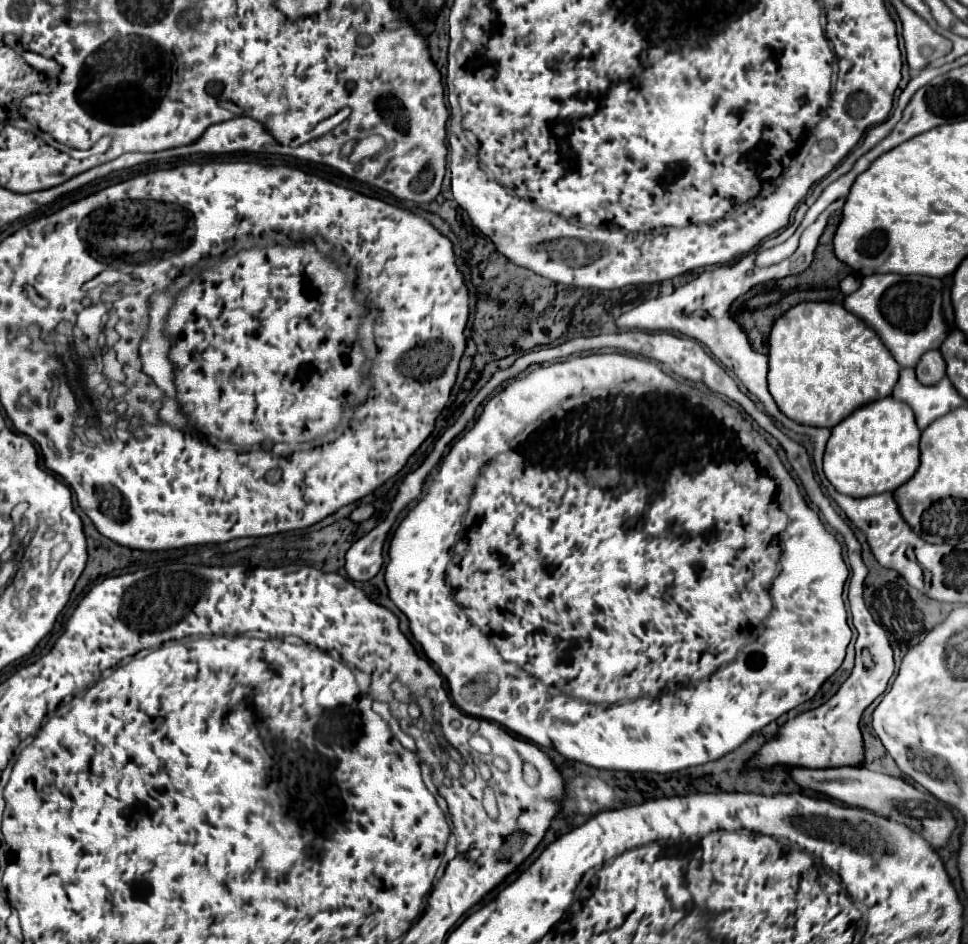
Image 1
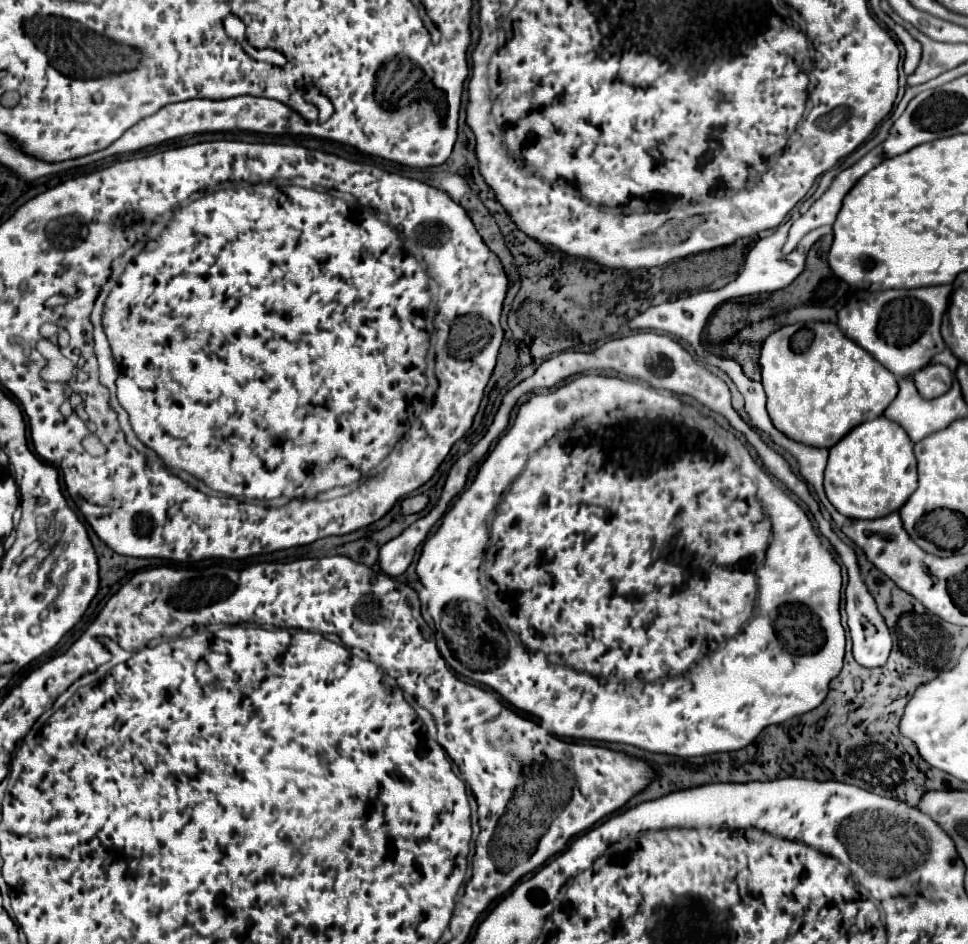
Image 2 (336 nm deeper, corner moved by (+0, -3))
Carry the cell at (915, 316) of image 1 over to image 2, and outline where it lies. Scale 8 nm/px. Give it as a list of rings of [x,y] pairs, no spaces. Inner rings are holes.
[[[927,286],[915,290],[883,290],[883,292],[857,292],[839,310],[841,332],[873,354],[889,372],[911,376],[931,362],[931,358],[945,348],[939,334],[943,314],[949,306],[951,286]]]

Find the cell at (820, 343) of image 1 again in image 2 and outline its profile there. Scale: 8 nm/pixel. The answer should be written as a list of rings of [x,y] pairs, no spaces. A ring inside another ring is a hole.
[[[797,322],[791,326],[783,326],[777,332],[769,334],[761,348],[761,384],[767,394],[767,412],[777,430],[781,430],[791,440],[813,444],[821,448],[831,448],[837,444],[851,428],[877,418],[885,412],[891,400],[897,396],[897,378],[883,368],[869,352],[849,340],[839,332],[837,324],[831,322]]]

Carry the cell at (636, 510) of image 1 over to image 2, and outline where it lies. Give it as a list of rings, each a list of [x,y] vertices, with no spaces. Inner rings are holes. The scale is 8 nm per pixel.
[[[581,374],[581,376],[577,376],[577,378],[575,378],[575,380],[571,380],[571,382],[567,382],[567,384],[563,384],[563,386],[559,386],[559,388],[555,388],[555,390],[549,390],[549,392],[545,392],[545,394],[533,394],[533,396],[531,396],[531,398],[529,398],[529,400],[527,400],[527,402],[523,402],[523,404],[521,404],[521,406],[519,406],[519,410],[517,410],[517,414],[515,414],[515,420],[513,420],[513,424],[511,424],[511,426],[509,426],[509,428],[507,428],[507,430],[505,430],[505,432],[503,432],[503,436],[501,436],[501,438],[499,438],[499,440],[497,440],[497,444],[495,444],[495,446],[493,446],[493,450],[491,450],[491,452],[489,452],[489,454],[487,454],[487,456],[485,456],[485,460],[483,460],[483,462],[481,462],[481,466],[479,466],[479,470],[477,470],[477,476],[475,476],[475,480],[473,480],[473,482],[471,482],[471,486],[469,486],[469,488],[465,488],[465,490],[463,490],[463,494],[459,494],[459,498],[457,498],[457,500],[455,500],[455,504],[453,504],[453,506],[451,506],[451,508],[449,508],[449,510],[447,510],[447,512],[445,512],[445,516],[443,516],[443,518],[441,518],[441,524],[439,524],[439,528],[437,528],[437,530],[435,530],[435,532],[433,532],[433,534],[431,534],[431,536],[429,536],[429,538],[427,538],[427,540],[425,540],[425,542],[423,542],[423,546],[421,546],[421,556],[419,556],[419,562],[417,562],[417,566],[415,566],[415,572],[417,572],[417,576],[419,576],[419,582],[421,582],[421,584],[423,584],[423,586],[425,586],[425,590],[427,590],[427,592],[429,592],[429,602],[427,602],[427,610],[429,610],[429,614],[431,614],[431,616],[432,616],[432,618],[433,618],[433,620],[434,620],[434,621],[435,621],[435,627],[436,627],[436,632],[435,632],[435,639],[436,639],[436,643],[437,643],[437,645],[439,645],[439,644],[442,644],[442,643],[445,643],[445,644],[447,644],[447,640],[445,640],[445,636],[443,636],[443,634],[441,634],[441,631],[440,631],[440,628],[439,628],[439,627],[440,627],[440,622],[441,622],[441,619],[443,619],[443,616],[444,616],[444,615],[445,615],[445,616],[446,616],[446,615],[447,615],[447,609],[444,609],[444,608],[445,608],[445,607],[446,607],[446,606],[447,606],[447,605],[448,605],[448,604],[451,604],[451,602],[463,602],[463,601],[470,601],[470,602],[471,602],[471,601],[474,601],[474,602],[477,602],[477,603],[478,603],[478,604],[479,604],[479,602],[483,602],[483,598],[485,598],[485,600],[489,600],[489,604],[493,604],[493,606],[495,606],[495,608],[497,608],[497,610],[499,610],[499,612],[501,612],[501,616],[505,616],[505,622],[507,622],[507,624],[509,624],[509,628],[513,628],[513,634],[515,634],[515,638],[513,638],[513,640],[511,640],[511,636],[509,636],[509,634],[507,634],[507,632],[505,632],[505,630],[503,630],[503,626],[501,626],[501,624],[491,624],[491,628],[481,628],[481,634],[479,634],[479,638],[473,638],[473,640],[465,640],[465,644],[459,644],[459,646],[449,646],[449,644],[447,644],[447,648],[449,648],[449,650],[451,650],[451,658],[449,658],[449,660],[453,660],[453,662],[451,662],[451,664],[453,664],[453,666],[451,666],[451,668],[453,668],[453,670],[455,670],[455,672],[457,672],[457,674],[461,674],[461,676],[465,676],[465,678],[469,678],[469,680],[473,680],[473,682],[477,682],[477,684],[485,684],[485,686],[489,686],[489,688],[491,688],[491,690],[495,690],[495,692],[497,692],[497,694],[499,694],[499,696],[501,696],[501,698],[503,698],[503,700],[505,700],[505,702],[509,702],[509,704],[511,704],[511,706],[513,706],[513,708],[517,708],[517,710],[519,710],[519,712],[523,712],[523,714],[529,714],[529,716],[533,716],[533,718],[537,718],[537,720],[539,720],[539,724],[543,724],[543,726],[545,726],[545,728],[547,728],[547,732],[551,732],[551,734],[555,734],[555,736],[559,736],[559,738],[577,738],[577,740],[591,740],[591,742],[609,742],[609,744],[629,744],[629,746],[635,746],[635,748],[641,748],[641,750],[645,750],[645,752],[653,752],[653,754],[669,754],[669,756],[679,756],[679,758],[695,758],[695,756],[707,756],[707,754],[717,754],[717,752],[733,752],[733,750],[741,750],[741,748],[745,748],[745,746],[749,746],[749,744],[751,744],[751,742],[753,742],[753,740],[755,740],[755,738],[757,738],[757,736],[759,736],[759,732],[761,732],[761,730],[763,730],[763,728],[767,728],[767,726],[771,726],[771,724],[781,724],[781,722],[785,722],[785,720],[789,720],[789,718],[795,718],[795,716],[801,716],[801,714],[805,714],[805,712],[809,712],[809,710],[813,710],[813,708],[817,708],[817,706],[819,706],[819,704],[821,704],[821,702],[823,702],[823,700],[825,700],[825,696],[827,696],[827,686],[829,686],[829,682],[831,682],[831,680],[833,680],[833,678],[835,678],[835,676],[837,676],[837,674],[839,674],[839,672],[841,672],[841,666],[843,666],[843,654],[845,654],[845,645],[846,645],[846,634],[845,634],[845,630],[843,630],[843,626],[841,626],[841,616],[839,616],[839,594],[841,594],[841,568],[839,568],[839,564],[837,564],[837,562],[835,562],[835,560],[833,560],[833,556],[831,556],[831,554],[829,554],[829,552],[827,552],[827,550],[825,550],[825,548],[823,548],[823,544],[821,544],[821,540],[819,540],[819,536],[817,536],[817,534],[815,534],[815,530],[813,530],[813,526],[811,526],[811,522],[809,522],[809,518],[807,518],[807,514],[805,514],[805,512],[803,512],[803,510],[801,510],[801,508],[799,508],[799,504],[797,504],[797,502],[793,502],[793,500],[791,500],[791,498],[789,498],[789,496],[787,496],[787,494],[785,494],[785,492],[783,492],[783,490],[781,490],[781,488],[779,488],[779,486],[777,486],[777,484],[775,484],[775,482],[773,482],[773,480],[771,480],[771,478],[769,478],[769,476],[767,476],[767,474],[765,474],[765,470],[764,470],[764,469],[763,469],[763,468],[762,468],[762,466],[761,466],[761,465],[760,465],[760,464],[759,464],[759,463],[757,463],[757,462],[756,462],[756,461],[755,461],[755,460],[754,460],[754,459],[753,459],[753,458],[752,458],[752,456],[751,456],[751,455],[750,455],[750,454],[749,454],[749,452],[748,452],[748,451],[747,451],[747,448],[746,448],[746,447],[745,447],[745,446],[744,446],[744,445],[743,445],[743,444],[742,444],[742,443],[741,443],[741,442],[740,442],[740,440],[739,440],[739,439],[738,439],[738,438],[737,438],[737,437],[735,437],[735,435],[734,435],[734,434],[733,434],[733,433],[731,433],[731,432],[728,432],[728,431],[727,431],[727,430],[725,430],[725,429],[724,429],[724,428],[722,428],[722,427],[720,427],[720,426],[719,426],[719,425],[718,425],[718,424],[717,424],[717,422],[715,422],[715,420],[713,420],[713,418],[712,418],[712,417],[709,417],[709,416],[713,416],[713,413],[716,413],[716,414],[719,414],[719,412],[713,412],[713,410],[709,410],[709,408],[707,408],[707,406],[703,406],[703,404],[701,404],[701,402],[697,402],[697,400],[695,400],[695,398],[693,398],[693,396],[689,396],[689,394],[675,394],[675,392],[671,392],[671,390],[665,390],[665,389],[655,389],[655,388],[652,388],[652,387],[651,387],[651,385],[650,385],[650,384],[648,384],[648,385],[647,385],[647,384],[646,384],[646,383],[644,383],[644,382],[642,382],[642,383],[641,383],[641,382],[640,382],[640,383],[639,383],[639,382],[635,382],[635,383],[633,383],[633,382],[631,382],[631,380],[624,380],[624,379],[621,379],[621,378],[619,378],[619,377],[607,377],[607,376],[602,376],[602,375],[599,375],[599,374]],[[643,422],[645,422],[645,424],[647,424],[647,426],[645,426],[645,424],[643,424]],[[713,422],[715,422],[715,424],[713,424]],[[627,424],[629,424],[629,426],[627,426]],[[595,426],[597,426],[597,428],[595,428]],[[608,427],[610,427],[610,436],[609,436],[609,434],[603,434],[603,438],[601,438],[601,442],[603,442],[603,448],[591,448],[591,442],[593,442],[593,438],[595,438],[595,436],[593,436],[593,428],[595,428],[595,432],[597,432],[597,430],[599,430],[599,429],[604,429],[604,428],[608,428]],[[637,428],[641,428],[641,438],[635,438],[635,430],[637,430]],[[623,434],[625,434],[625,436],[623,436]],[[631,436],[633,436],[633,438],[631,438]],[[616,437],[617,437],[617,438],[616,438]],[[637,446],[639,446],[639,448],[637,448]],[[523,468],[525,468],[525,472],[521,472],[521,470],[523,470]],[[519,474],[521,474],[521,476],[519,476]],[[515,478],[517,478],[517,480],[515,480]],[[511,482],[513,482],[513,484],[511,484]],[[507,486],[509,486],[509,488],[507,488]],[[757,486],[759,486],[759,500],[757,500]],[[769,538],[771,538],[771,542],[769,542]],[[481,570],[483,570],[483,582],[479,582],[479,576],[481,576]],[[483,588],[485,588],[485,594],[483,594]],[[441,592],[445,592],[445,594],[441,594]],[[461,596],[463,596],[463,598],[461,598]],[[755,608],[759,608],[759,616],[753,616],[753,610],[755,610]],[[499,634],[505,634],[505,640],[503,640],[503,636],[501,636],[501,640],[499,640]],[[495,636],[497,636],[497,638],[495,638]],[[461,648],[463,648],[463,650],[461,650]],[[459,650],[461,650],[461,652],[459,652]]]

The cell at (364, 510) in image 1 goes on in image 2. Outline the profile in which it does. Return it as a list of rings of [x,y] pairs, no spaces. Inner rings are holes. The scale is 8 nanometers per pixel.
[[[419,494],[419,496],[409,496],[405,500],[401,500],[401,514],[413,514],[413,512],[421,512],[427,506],[427,496]]]

